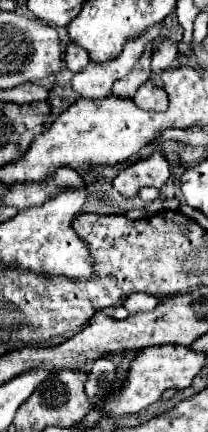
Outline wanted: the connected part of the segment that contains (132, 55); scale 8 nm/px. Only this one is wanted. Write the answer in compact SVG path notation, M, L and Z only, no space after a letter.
M166 20L150 26L142 36L130 40L118 58L108 62L90 62L82 72L74 74L72 88L82 98L92 98L92 100L106 98L112 84L124 78L134 68L138 58L144 54L146 46L162 40L164 30L166 30Z

